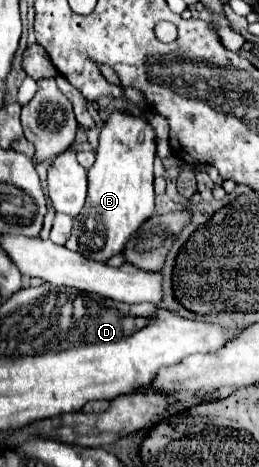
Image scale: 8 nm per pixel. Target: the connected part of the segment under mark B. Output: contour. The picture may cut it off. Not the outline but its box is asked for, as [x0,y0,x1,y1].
[64,112,154,262]

